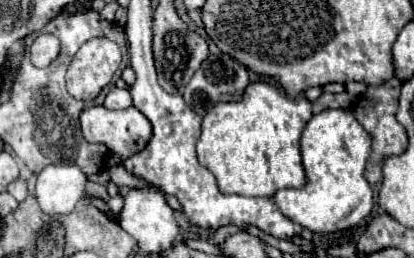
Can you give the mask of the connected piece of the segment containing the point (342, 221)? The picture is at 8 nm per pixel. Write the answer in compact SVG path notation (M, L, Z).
M325 109L319 115L313 115L301 137L307 185L301 189L277 191L273 197L275 205L285 217L313 233L333 233L337 229L355 227L373 209L373 191L363 177L369 153L371 135L355 119L353 109Z

